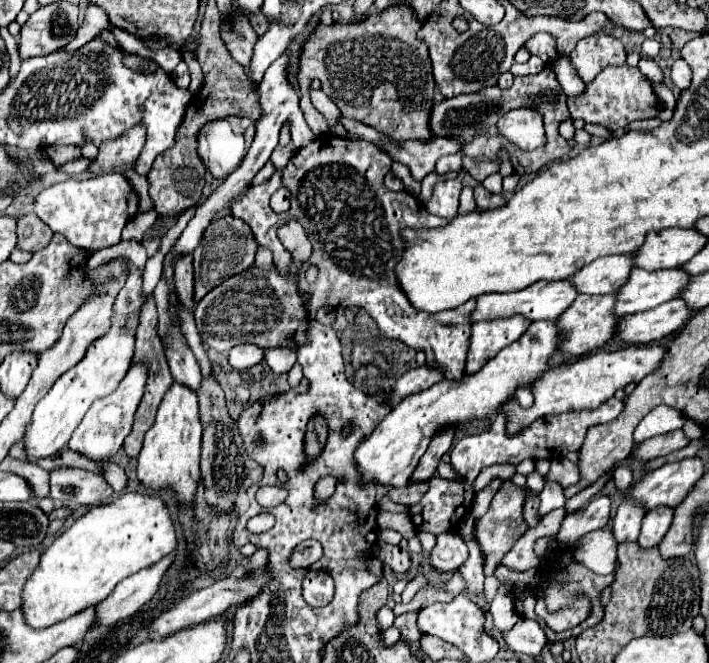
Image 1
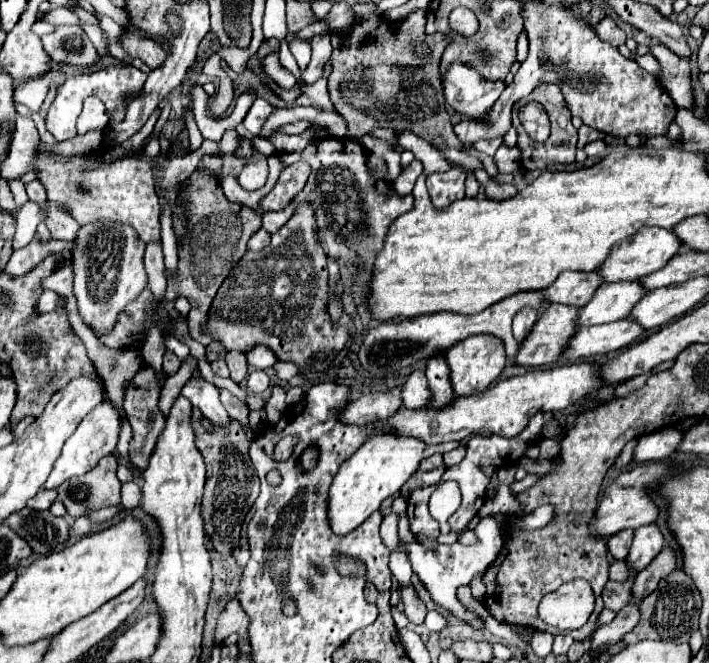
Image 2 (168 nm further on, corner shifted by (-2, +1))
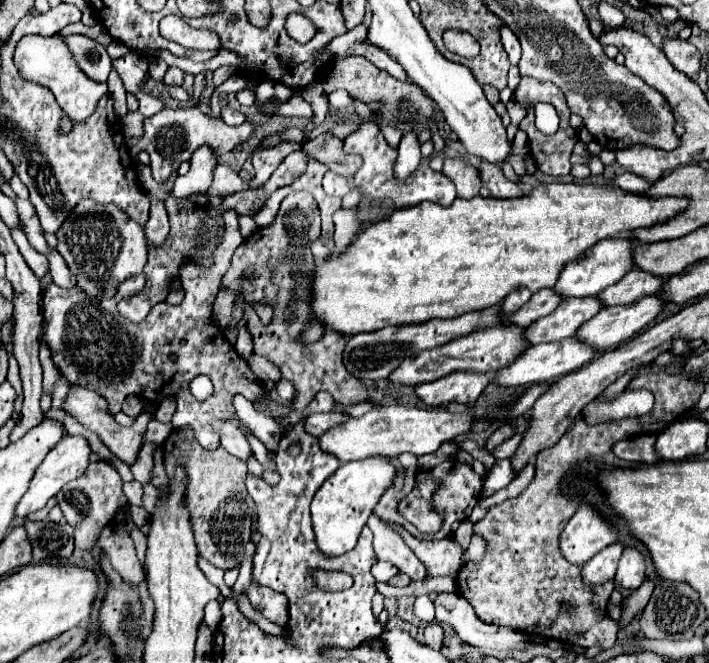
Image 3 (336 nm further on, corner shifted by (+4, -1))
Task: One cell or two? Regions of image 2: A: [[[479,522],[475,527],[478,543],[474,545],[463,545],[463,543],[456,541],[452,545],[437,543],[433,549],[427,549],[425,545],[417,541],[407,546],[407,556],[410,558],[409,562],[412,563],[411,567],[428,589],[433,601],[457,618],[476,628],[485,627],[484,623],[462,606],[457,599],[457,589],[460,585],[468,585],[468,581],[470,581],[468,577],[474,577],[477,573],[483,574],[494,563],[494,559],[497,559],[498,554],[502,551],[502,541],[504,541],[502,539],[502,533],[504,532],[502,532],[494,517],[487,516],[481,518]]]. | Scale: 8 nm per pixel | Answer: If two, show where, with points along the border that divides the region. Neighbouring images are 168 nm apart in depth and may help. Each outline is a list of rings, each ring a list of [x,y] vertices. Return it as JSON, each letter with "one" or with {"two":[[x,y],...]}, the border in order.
{"A":"one"}

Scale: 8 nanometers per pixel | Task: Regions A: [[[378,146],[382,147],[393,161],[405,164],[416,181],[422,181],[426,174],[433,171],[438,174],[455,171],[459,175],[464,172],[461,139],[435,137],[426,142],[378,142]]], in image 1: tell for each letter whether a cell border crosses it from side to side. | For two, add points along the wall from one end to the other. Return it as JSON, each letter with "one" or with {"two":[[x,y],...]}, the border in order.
{"A":{"two":[[460,153],[448,153],[441,156],[436,161],[433,167],[434,170]]}}

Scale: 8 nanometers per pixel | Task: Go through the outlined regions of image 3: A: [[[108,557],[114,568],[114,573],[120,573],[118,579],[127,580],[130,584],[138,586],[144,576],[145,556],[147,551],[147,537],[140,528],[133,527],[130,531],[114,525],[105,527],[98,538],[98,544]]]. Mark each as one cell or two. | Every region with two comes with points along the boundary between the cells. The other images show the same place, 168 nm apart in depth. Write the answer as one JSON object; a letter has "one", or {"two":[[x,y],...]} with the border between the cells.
{"A":{"two":[[129,531],[135,555],[143,569]]}}

